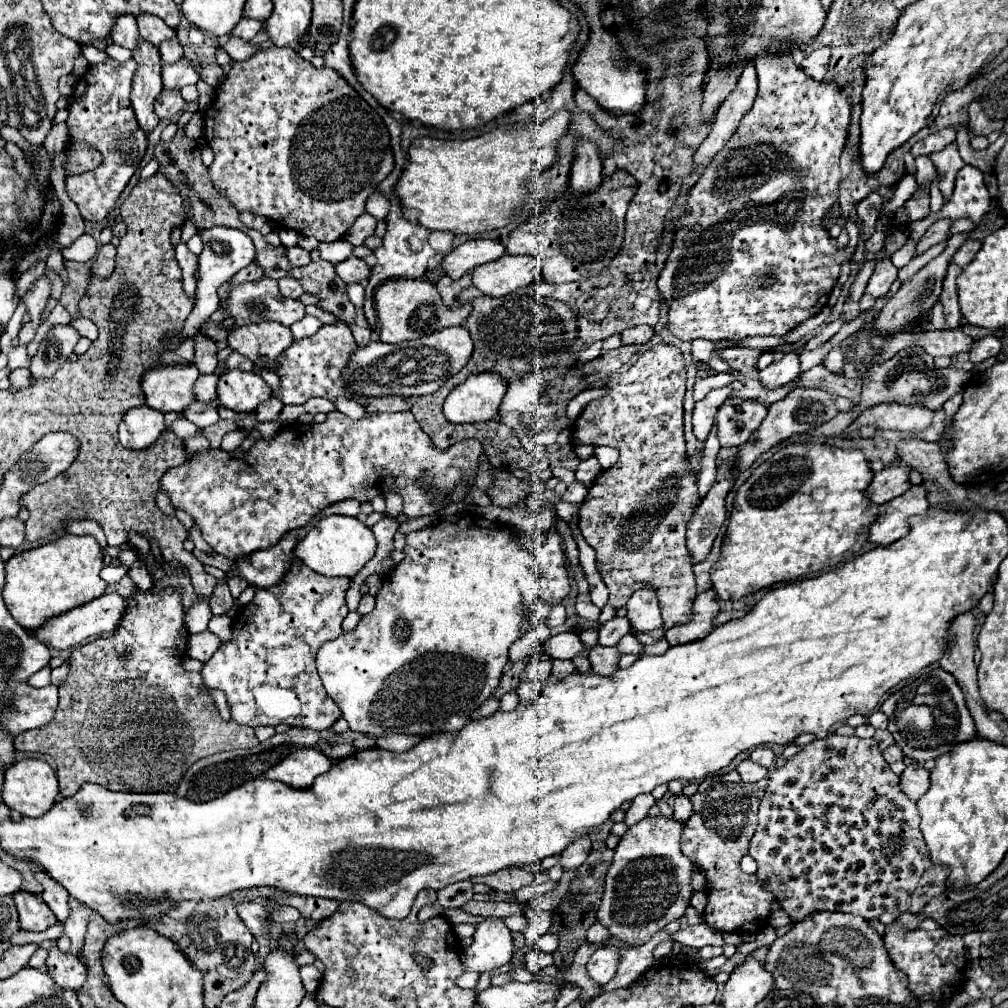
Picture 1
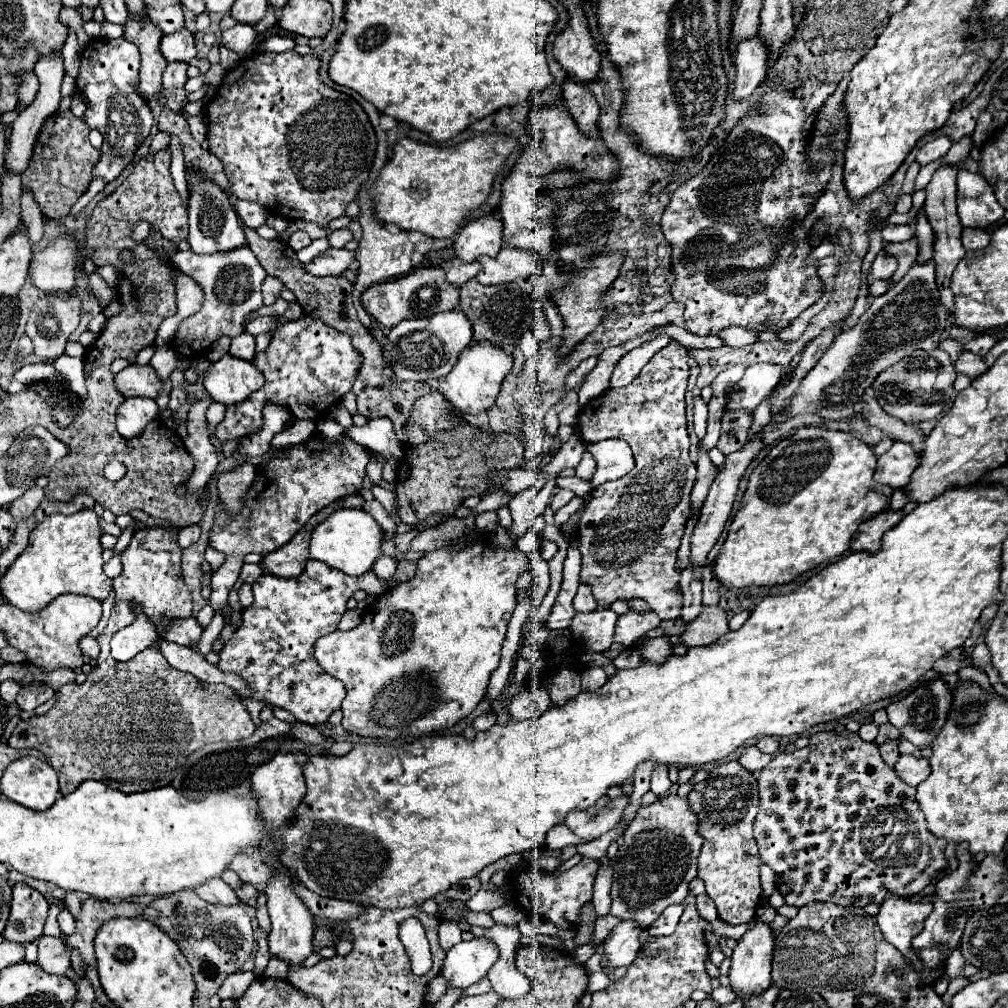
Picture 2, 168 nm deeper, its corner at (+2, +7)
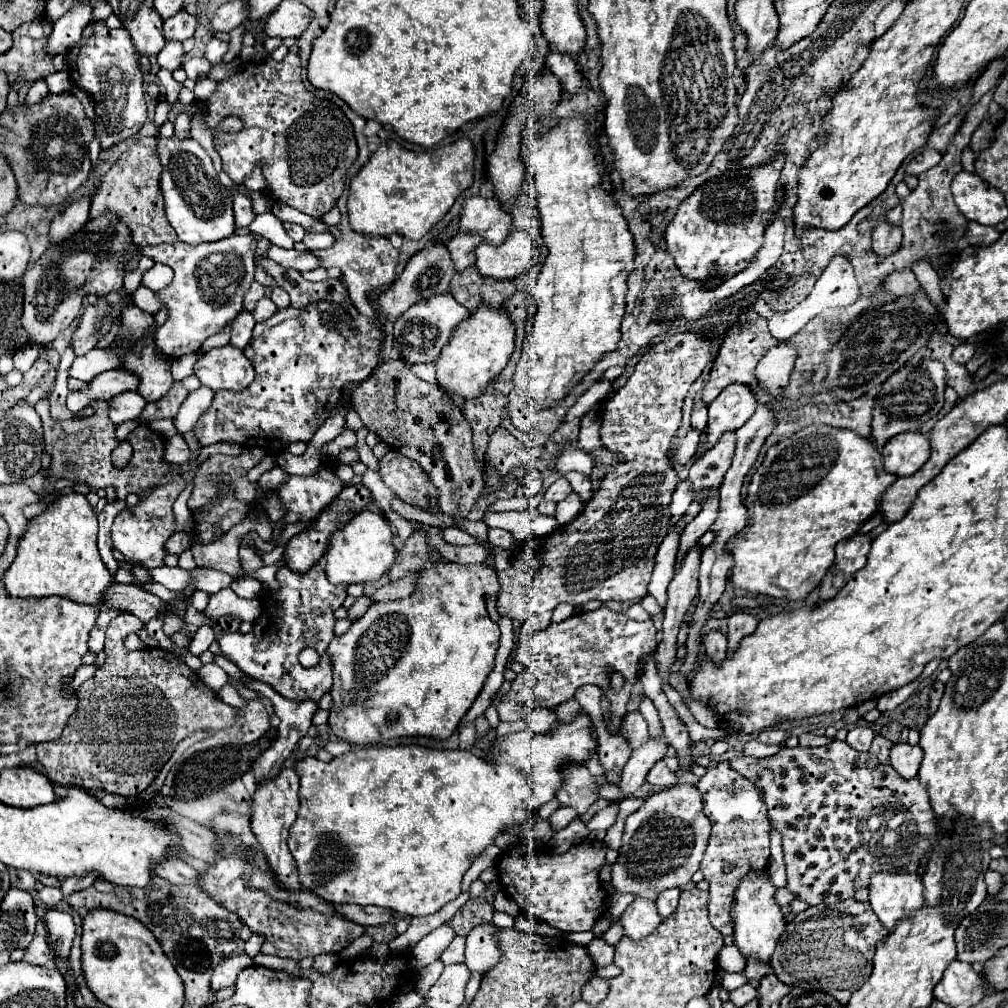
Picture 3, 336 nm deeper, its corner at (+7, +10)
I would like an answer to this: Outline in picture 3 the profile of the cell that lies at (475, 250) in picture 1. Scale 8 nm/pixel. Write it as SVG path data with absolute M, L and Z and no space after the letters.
M473 196L463 204L461 230L471 230L471 234L481 234L485 242L501 244L511 232L511 212L503 210L495 196Z

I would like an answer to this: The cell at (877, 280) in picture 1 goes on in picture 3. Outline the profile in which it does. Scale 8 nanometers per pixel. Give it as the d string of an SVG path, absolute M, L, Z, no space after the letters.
M887 220L879 222L873 228L871 236L873 236L873 252L879 256L891 256L893 252L897 252L901 246L901 238L903 238L901 228Z

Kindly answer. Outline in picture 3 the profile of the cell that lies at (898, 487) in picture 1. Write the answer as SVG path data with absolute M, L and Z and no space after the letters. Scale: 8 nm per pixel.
M903 432L885 444L881 454L885 460L885 470L897 476L911 476L927 462L931 444L929 438L919 432Z

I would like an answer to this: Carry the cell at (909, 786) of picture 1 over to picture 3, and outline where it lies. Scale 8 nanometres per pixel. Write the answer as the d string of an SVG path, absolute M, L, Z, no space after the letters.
M895 744L891 748L891 766L903 776L913 778L917 776L917 770L923 760L923 750L915 744Z

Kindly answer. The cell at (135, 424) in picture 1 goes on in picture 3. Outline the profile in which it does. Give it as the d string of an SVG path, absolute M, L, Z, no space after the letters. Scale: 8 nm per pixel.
M125 392L125 394L117 394L115 398L109 400L109 418L115 424L127 422L127 420L135 420L141 410L145 408L145 400L137 394L137 392Z

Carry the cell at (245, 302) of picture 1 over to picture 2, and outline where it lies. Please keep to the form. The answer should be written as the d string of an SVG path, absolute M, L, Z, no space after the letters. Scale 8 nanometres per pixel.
M244 247L230 253L214 253L214 255L196 255L192 251L178 251L170 257L174 267L190 277L194 277L206 289L206 301L194 317L188 317L178 327L174 349L182 357L196 357L196 353L204 353L210 343L220 339L222 335L236 337L244 329L244 319L264 307L262 301L262 281L266 279L266 269L258 263L254 253Z

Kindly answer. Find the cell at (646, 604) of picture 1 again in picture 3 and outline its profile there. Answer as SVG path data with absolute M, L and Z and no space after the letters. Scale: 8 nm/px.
M605 606L595 610L595 612L573 614L569 620L565 620L561 624L549 624L545 630L521 634L516 642L514 660L521 662L525 666L525 670L521 674L517 674L517 678L511 682L511 690L497 704L499 720L507 720L507 722L511 722L511 720L525 720L537 708L555 710L561 702L571 700L573 694L575 694L575 688L579 688L581 684L597 684L597 686L601 686L605 690L607 700L611 702L607 728L609 728L611 734L617 734L619 726L621 726L621 720L627 714L627 702L629 702L631 688L623 688L621 692L613 692L611 690L611 674L607 672L607 668L613 668L613 672L619 672L625 678L627 684L633 684L637 680L637 676L639 676L641 660L645 656L653 654L657 650L657 646L659 646L657 630L655 630L651 620L649 622L635 622L635 620L629 620L625 614L613 612L611 608L605 608Z

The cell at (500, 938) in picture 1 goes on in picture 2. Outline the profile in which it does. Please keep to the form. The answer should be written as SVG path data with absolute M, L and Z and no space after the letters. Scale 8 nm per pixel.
M474 937L472 941L460 941L446 953L442 975L452 987L470 987L486 977L496 961L496 943L488 937Z

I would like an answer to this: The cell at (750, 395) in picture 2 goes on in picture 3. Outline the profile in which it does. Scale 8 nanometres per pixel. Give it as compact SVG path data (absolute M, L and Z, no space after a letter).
M731 384L709 404L709 420L703 430L705 438L701 440L695 458L711 450L725 432L735 432L743 426L755 412L757 400L749 386L745 384Z

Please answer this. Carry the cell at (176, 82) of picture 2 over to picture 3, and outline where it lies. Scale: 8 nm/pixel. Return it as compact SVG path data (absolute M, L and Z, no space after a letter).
M165 42L161 54L157 54L157 62L163 68L177 70L183 64L183 56L185 56L185 50L183 50L181 42Z

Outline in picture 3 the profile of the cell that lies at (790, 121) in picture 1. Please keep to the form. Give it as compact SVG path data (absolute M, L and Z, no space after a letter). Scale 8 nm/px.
M777 156L773 162L759 166L759 168L749 168L749 170L733 168L733 170L725 172L723 176L697 188L695 194L689 196L679 206L677 216L667 226L665 238L667 238L667 250L669 250L669 254L673 254L675 264L683 276L695 278L709 286L719 286L725 278L735 276L743 268L749 266L749 262L759 252L765 228L767 228L769 220L773 218L771 208L775 206L775 188L777 188L781 168L783 168L783 156Z

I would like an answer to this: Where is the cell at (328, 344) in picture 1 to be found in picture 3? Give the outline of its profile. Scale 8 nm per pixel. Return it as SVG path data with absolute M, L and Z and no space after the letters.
M313 302L305 308L281 308L269 320L257 322L251 342L245 346L245 356L255 366L255 380L241 392L219 390L213 396L209 410L199 418L193 428L201 446L217 442L231 442L239 446L255 446L269 456L277 456L291 442L309 442L317 428L333 414L341 394L347 386L367 380L379 364L379 348L383 342L383 330L361 316L361 328L343 310L331 308L329 302Z

